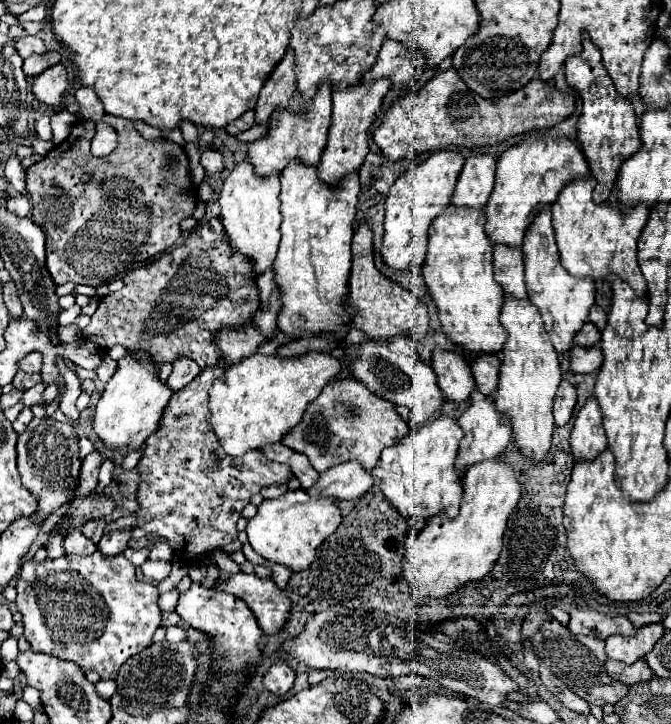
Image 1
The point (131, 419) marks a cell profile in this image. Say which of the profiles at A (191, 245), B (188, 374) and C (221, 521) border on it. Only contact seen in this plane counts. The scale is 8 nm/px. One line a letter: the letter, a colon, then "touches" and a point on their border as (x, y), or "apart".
A: touches (147, 353)
B: touches (169, 386)
C: touches (161, 419)

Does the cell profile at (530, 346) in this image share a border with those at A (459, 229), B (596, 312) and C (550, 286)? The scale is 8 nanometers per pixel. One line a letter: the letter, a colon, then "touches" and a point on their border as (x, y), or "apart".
A: touches (499, 315)
B: apart
C: touches (543, 324)

